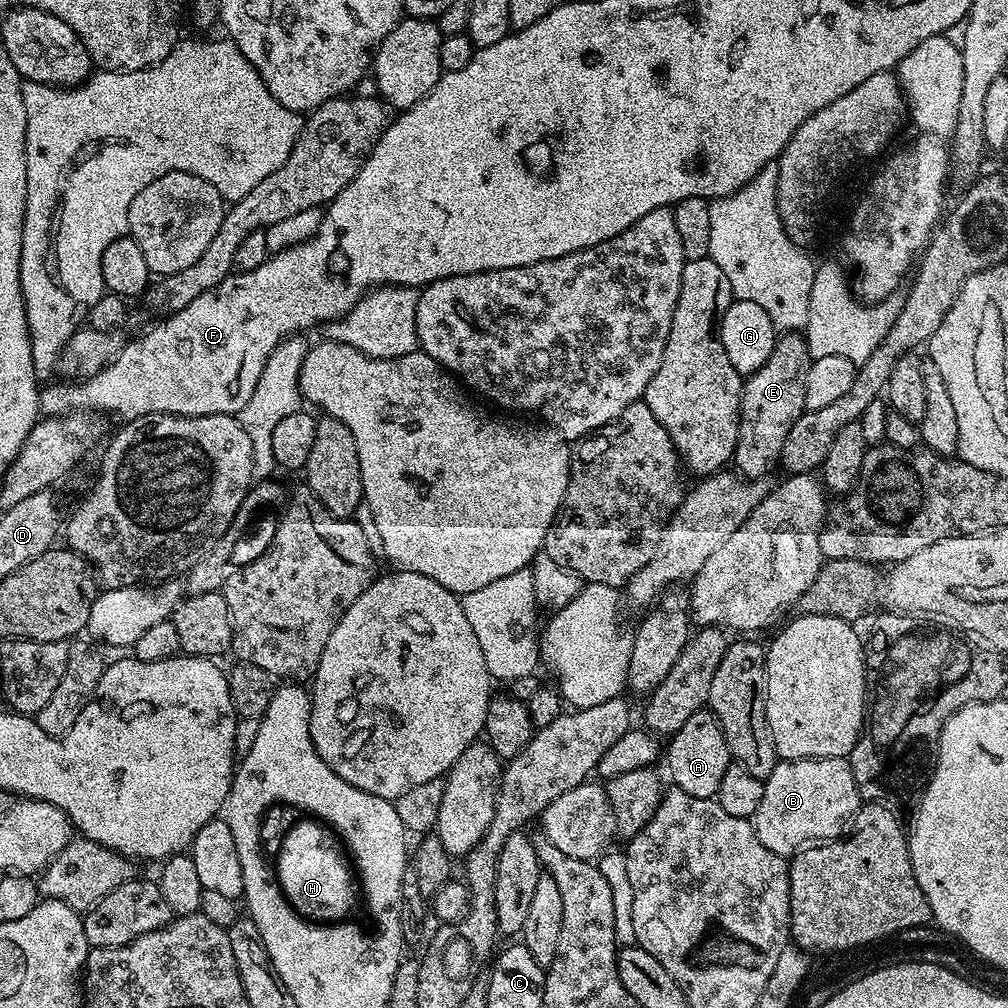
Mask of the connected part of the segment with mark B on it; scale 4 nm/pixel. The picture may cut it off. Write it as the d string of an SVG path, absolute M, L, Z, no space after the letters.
M843 756L813 760L777 759L774 770L770 770L763 781L762 802L758 802L758 810L750 817L752 828L766 850L785 858L795 856L813 842L843 837L862 807L854 770Z

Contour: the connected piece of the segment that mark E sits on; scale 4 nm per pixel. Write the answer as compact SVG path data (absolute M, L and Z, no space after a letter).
M784 334L779 337L766 362L744 380L744 389L740 392L740 425L738 426L738 442L734 457L734 468L739 475L753 481L759 481L779 461L782 442L786 442L786 434L790 434L790 426L798 422L805 412L804 387L810 357L805 337L800 334Z

